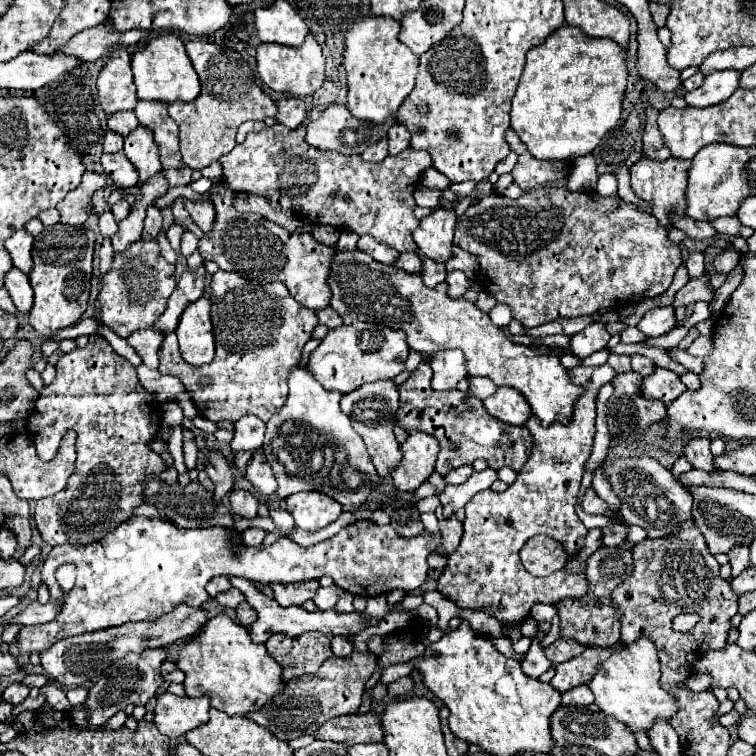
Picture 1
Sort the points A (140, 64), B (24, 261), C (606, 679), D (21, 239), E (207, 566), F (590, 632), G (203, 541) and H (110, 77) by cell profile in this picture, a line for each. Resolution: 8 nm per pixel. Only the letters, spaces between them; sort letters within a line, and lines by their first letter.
A
B D
C
E G
F
H

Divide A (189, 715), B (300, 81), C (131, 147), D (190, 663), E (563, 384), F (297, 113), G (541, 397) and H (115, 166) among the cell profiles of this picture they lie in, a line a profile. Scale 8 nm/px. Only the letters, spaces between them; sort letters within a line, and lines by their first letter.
A
B
C
D
E G
F
H

